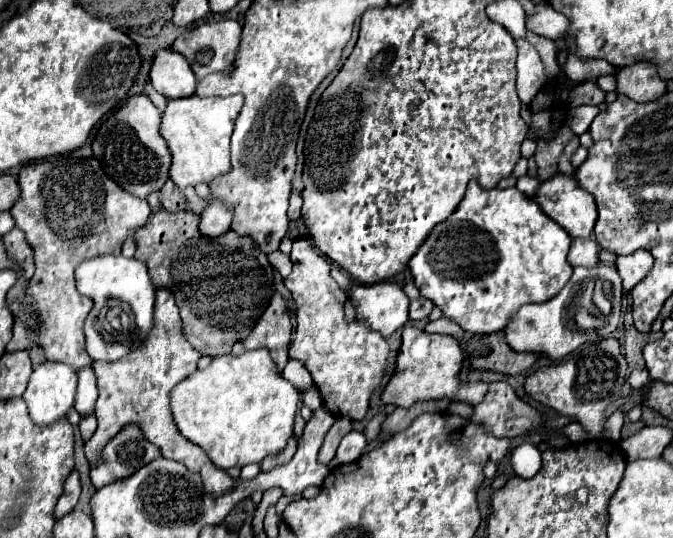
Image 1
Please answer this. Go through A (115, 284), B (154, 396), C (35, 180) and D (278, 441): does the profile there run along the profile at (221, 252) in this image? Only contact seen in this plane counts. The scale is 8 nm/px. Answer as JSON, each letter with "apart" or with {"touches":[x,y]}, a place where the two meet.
{"A":{"touches":[147,270]},"B":{"touches":[181,319]},"C":{"touches":[144,224]},"D":{"touches":[221,356]}}

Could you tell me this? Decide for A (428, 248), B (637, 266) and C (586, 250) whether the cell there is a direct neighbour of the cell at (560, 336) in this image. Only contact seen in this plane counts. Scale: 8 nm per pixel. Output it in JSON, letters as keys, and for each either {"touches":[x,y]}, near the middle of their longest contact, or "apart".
{"A":{"touches":[538,303]},"B":{"touches":[620,277]},"C":{"touches":[586,266]}}

